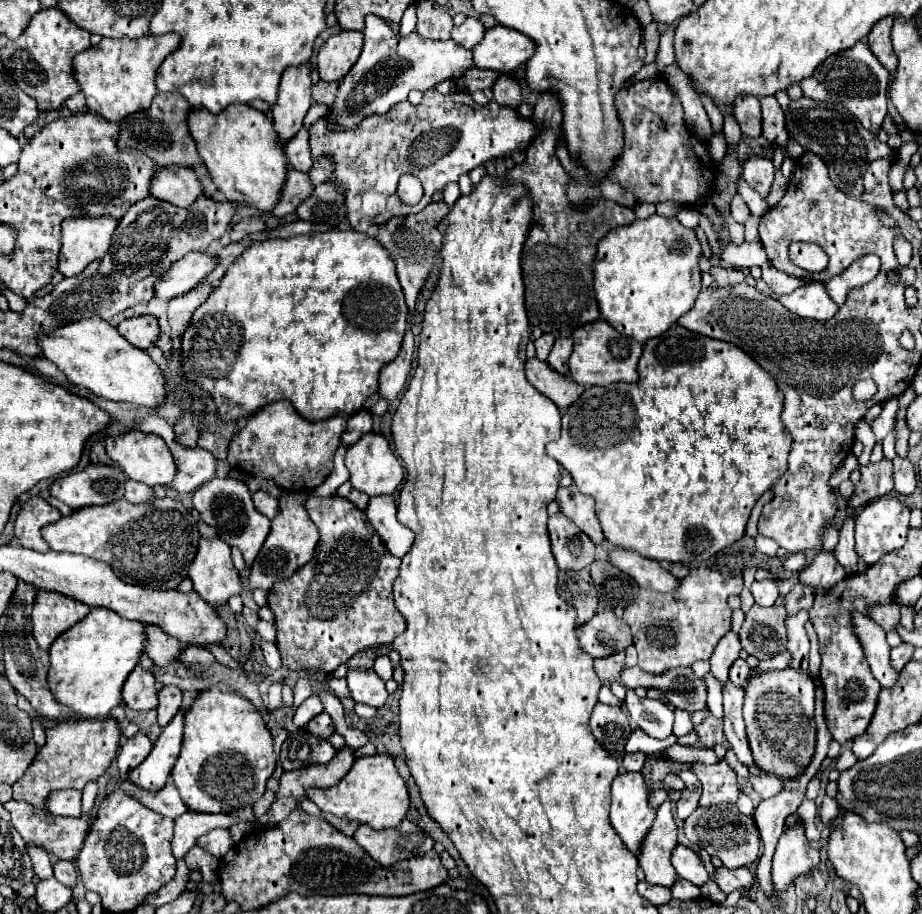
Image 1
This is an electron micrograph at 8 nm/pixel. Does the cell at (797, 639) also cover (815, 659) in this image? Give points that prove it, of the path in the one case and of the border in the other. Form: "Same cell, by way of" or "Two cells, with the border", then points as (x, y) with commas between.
Two cells, with the border (808, 672), (809, 652), (811, 643), (809, 641), (809, 637), (807, 635), (805, 626), (809, 620)

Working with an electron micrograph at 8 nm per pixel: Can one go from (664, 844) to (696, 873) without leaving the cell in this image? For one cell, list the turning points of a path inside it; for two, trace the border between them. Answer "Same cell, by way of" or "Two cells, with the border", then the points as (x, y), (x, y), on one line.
Two cells, with the border (679, 844), (674, 849), (671, 858), (672, 865), (674, 866), (674, 869), (676, 870), (676, 873), (678, 874), (679, 878)

